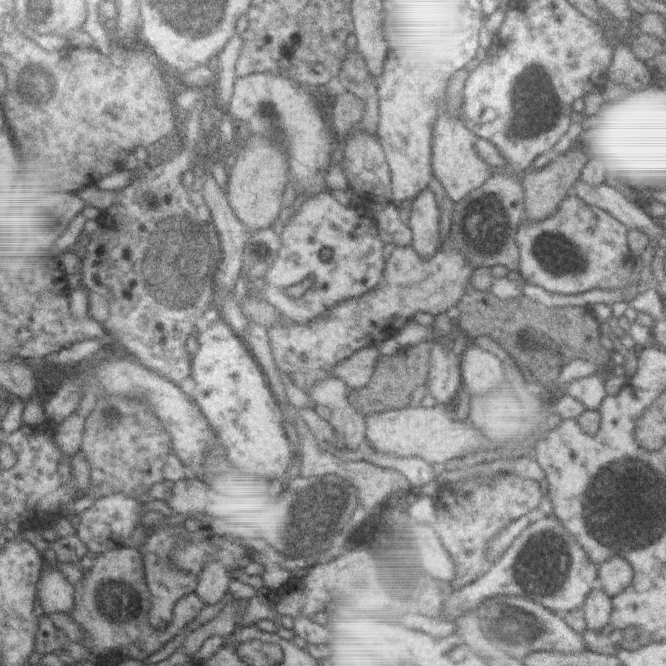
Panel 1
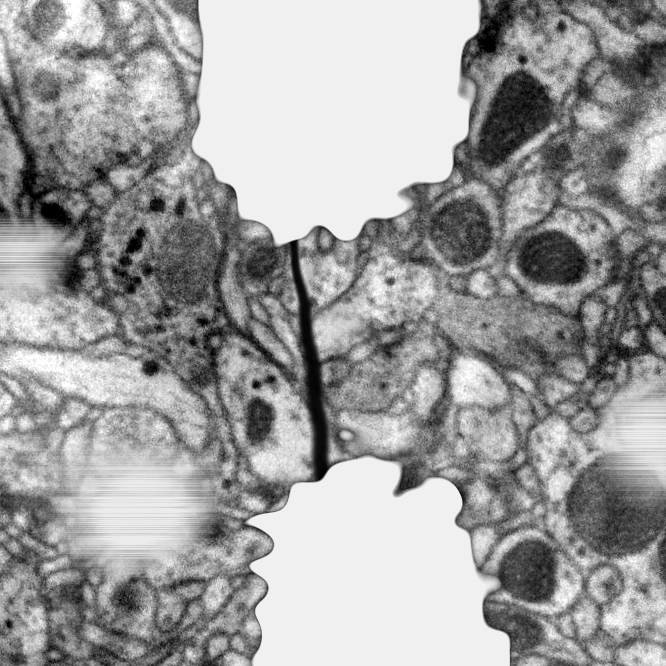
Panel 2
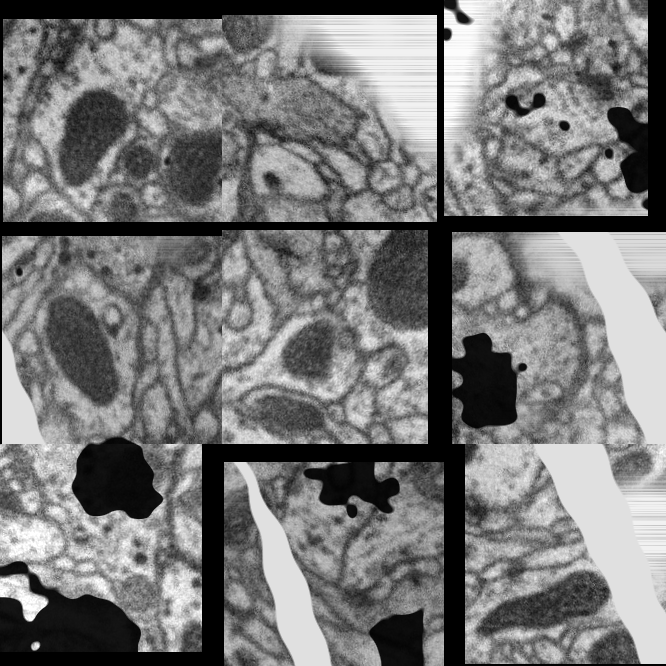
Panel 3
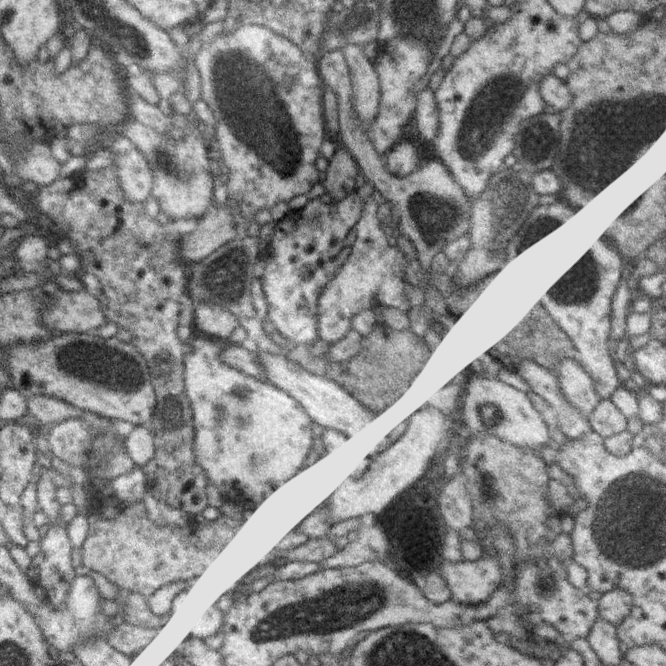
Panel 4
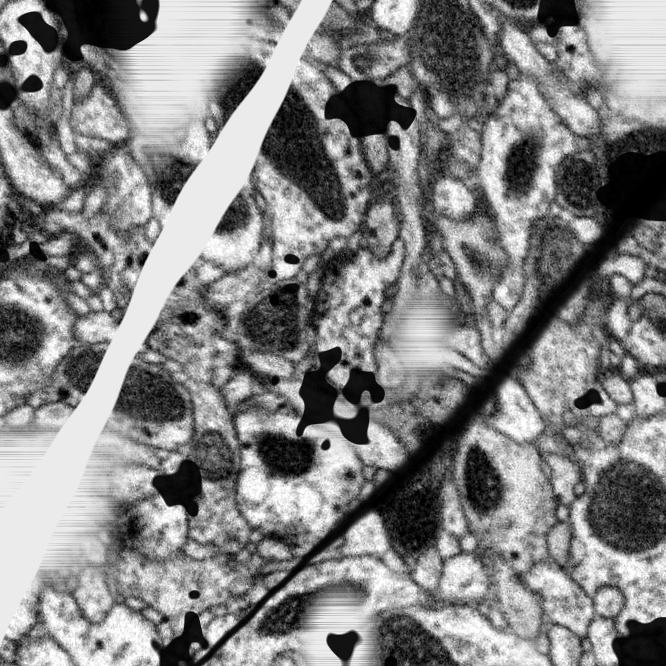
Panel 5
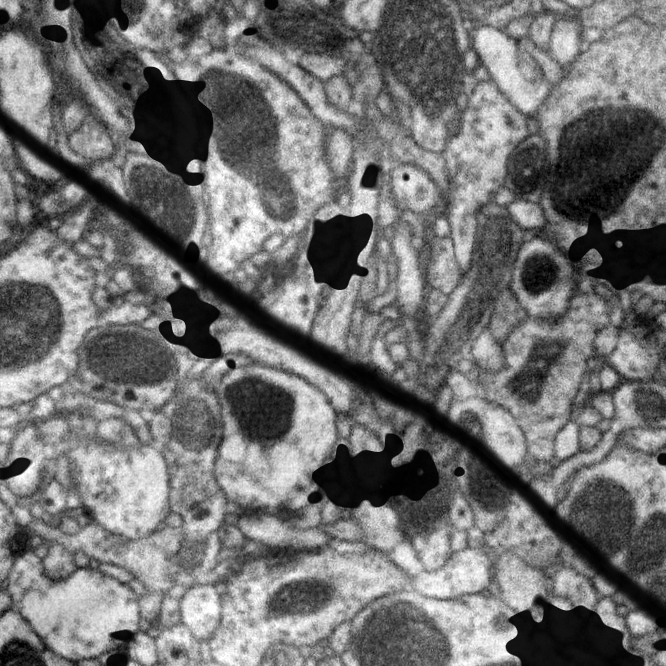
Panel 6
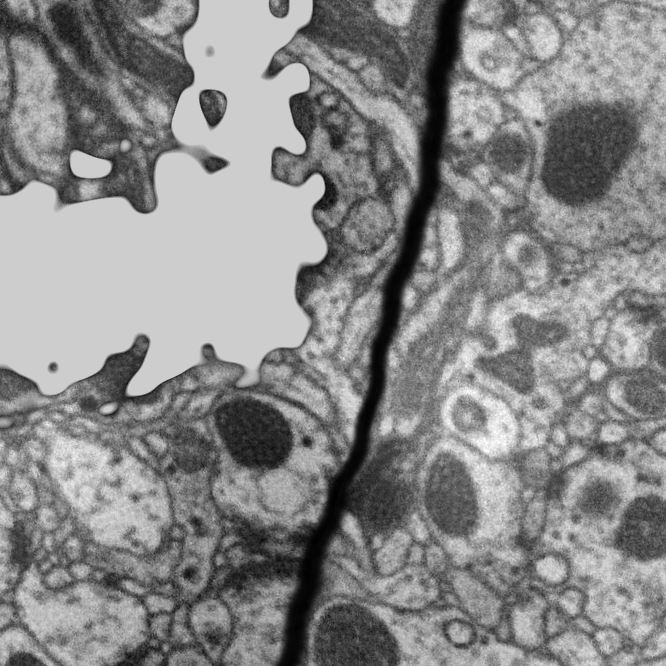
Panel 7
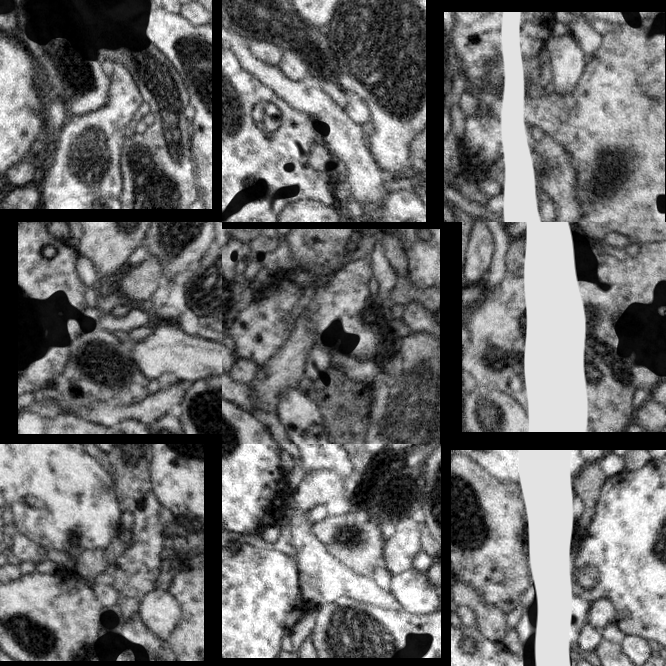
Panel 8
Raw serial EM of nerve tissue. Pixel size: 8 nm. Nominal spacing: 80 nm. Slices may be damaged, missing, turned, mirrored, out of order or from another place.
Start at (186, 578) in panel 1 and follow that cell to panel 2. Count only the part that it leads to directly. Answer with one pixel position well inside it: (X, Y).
(172, 600)

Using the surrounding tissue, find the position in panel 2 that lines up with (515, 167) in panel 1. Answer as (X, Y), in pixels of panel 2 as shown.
(505, 169)

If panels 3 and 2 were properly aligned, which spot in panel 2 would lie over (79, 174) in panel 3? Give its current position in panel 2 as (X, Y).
(486, 168)

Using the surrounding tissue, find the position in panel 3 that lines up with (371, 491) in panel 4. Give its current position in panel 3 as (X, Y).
(636, 469)

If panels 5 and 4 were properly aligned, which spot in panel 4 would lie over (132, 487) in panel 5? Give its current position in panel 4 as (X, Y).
(97, 461)

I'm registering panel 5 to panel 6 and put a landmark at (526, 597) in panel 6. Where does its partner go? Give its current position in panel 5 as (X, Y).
(520, 615)

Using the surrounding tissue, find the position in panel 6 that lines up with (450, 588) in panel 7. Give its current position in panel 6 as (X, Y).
(491, 579)

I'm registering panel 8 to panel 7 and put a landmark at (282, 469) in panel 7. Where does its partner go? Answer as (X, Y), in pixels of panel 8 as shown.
(237, 457)

